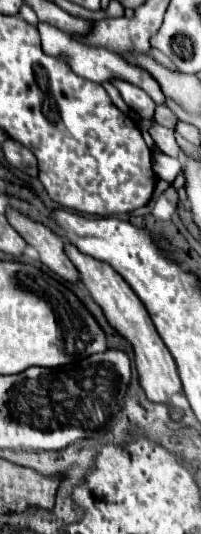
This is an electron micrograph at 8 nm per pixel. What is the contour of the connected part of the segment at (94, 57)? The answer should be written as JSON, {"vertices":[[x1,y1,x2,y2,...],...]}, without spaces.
{"vertices":[[38,22,36,28,38,28,38,32,40,32,42,52,44,52,46,56,52,56,52,58,62,58,62,60,70,66,70,70,72,70,76,76,88,78,88,80,98,82,98,84,108,82,108,80,112,80,112,78,122,78,122,80,128,80,130,84,136,84,138,88,142,88,156,104,164,104,164,102,166,102,173,113,176,112,178,108,182,108,176,104,176,102,173,102,171,98,164,98,162,90,158,90,158,82,154,82,154,78,146,78,146,74,142,74,140,70,134,70,134,66,130,66,120,54,116,54,116,52,112,52,112,50,106,50,106,48,100,48,100,46,86,46,84,42,78,42,78,40,72,38,70,34,62,32,60,28,50,26,48,22]]}

